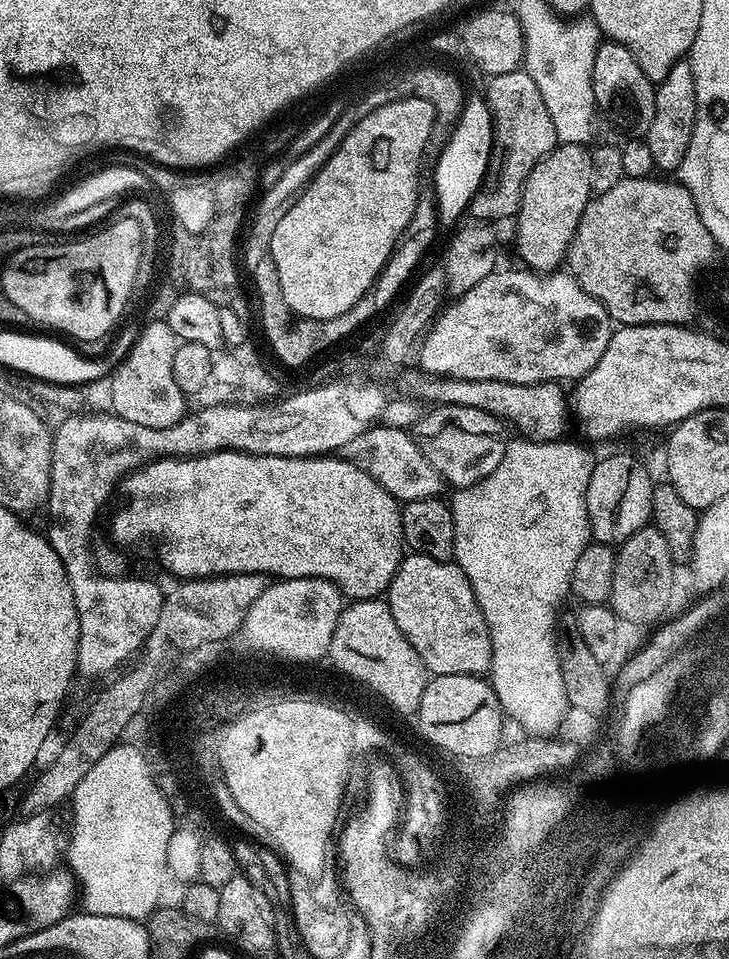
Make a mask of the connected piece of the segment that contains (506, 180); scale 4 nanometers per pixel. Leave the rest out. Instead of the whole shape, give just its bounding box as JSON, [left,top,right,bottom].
[470,70,557,222]

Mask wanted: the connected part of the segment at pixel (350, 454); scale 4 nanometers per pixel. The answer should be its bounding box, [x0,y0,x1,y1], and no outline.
[342,426,445,500]

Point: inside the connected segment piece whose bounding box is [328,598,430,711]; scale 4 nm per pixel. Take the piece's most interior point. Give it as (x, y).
(367, 642)

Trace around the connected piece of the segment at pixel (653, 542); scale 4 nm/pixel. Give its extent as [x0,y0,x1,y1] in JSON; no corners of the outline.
[610,526,671,620]

